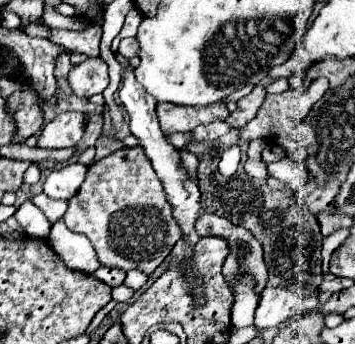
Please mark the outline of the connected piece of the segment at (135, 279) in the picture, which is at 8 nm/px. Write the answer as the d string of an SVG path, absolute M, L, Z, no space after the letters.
M136 269L136 271L128 271L128 275L126 275L126 281L124 281L124 283L126 283L130 289L138 291L138 289L146 283L146 279L148 279L148 277L146 277L142 271L138 271L138 269Z

